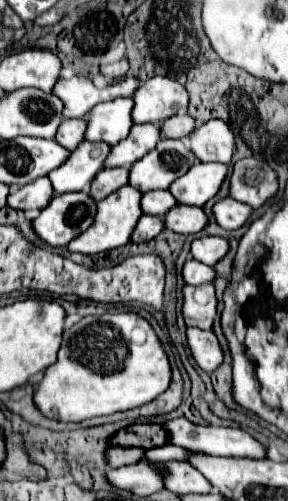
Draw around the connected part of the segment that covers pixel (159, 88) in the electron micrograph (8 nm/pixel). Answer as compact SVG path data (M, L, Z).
M154 76L138 86L134 92L132 122L162 122L170 118L178 108L186 108L188 92L172 78Z

